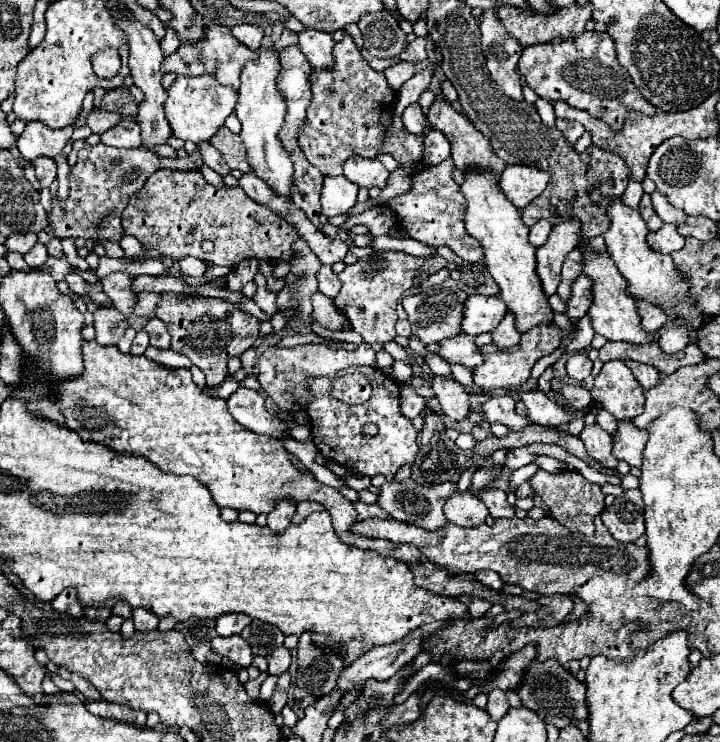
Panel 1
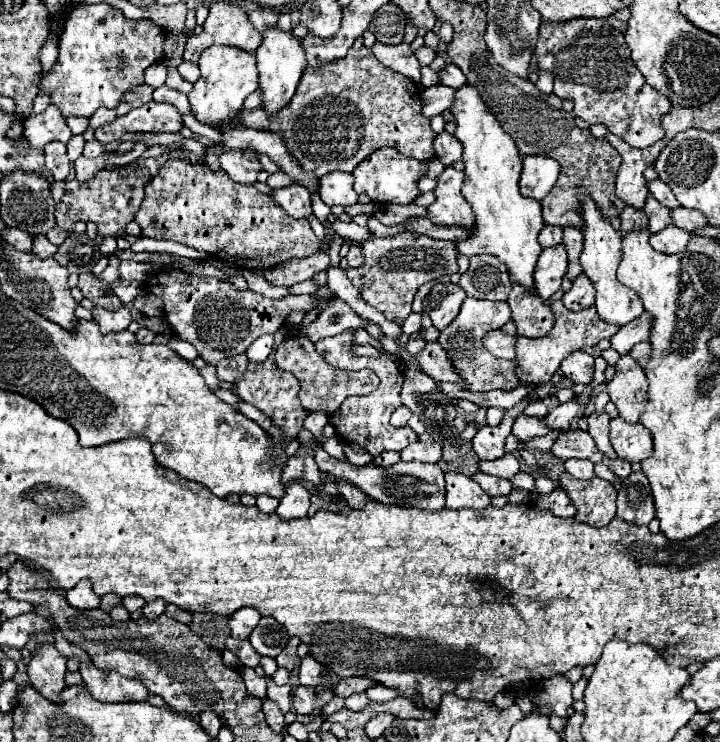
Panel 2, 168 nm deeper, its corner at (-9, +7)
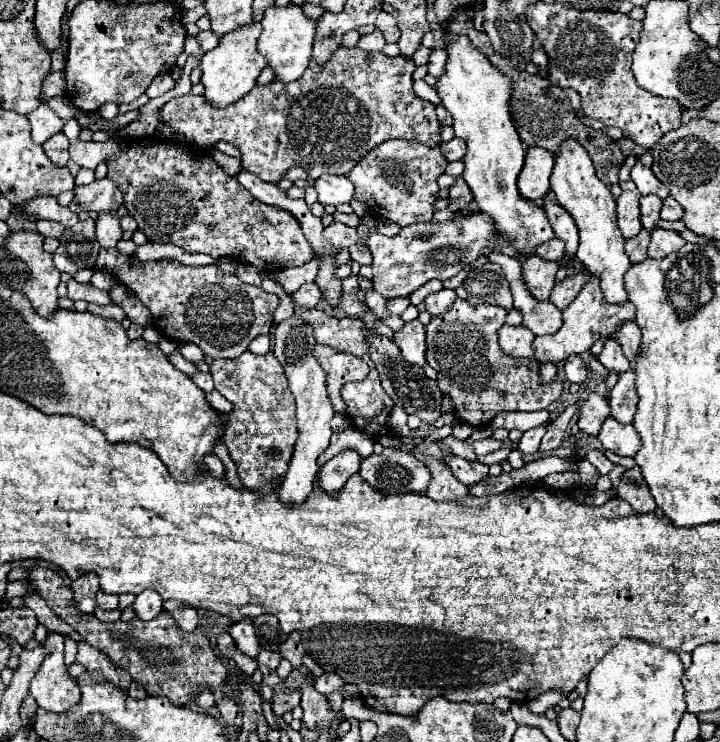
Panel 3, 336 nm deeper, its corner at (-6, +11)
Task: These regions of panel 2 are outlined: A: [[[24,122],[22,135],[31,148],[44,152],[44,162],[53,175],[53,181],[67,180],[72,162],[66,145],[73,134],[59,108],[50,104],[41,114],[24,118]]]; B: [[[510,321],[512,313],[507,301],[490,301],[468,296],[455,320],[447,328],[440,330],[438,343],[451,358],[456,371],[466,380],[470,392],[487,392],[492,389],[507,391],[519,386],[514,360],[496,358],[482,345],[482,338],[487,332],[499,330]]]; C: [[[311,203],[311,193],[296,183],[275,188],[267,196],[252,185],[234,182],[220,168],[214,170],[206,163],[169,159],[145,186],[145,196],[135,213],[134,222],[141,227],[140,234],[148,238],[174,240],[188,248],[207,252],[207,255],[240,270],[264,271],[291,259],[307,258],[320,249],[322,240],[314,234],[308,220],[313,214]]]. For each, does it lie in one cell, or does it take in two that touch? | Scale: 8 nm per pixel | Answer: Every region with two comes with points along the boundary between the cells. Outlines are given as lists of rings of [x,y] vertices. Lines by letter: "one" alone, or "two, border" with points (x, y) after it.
A: two, border (65, 145), (61, 141), (50, 141), (42, 151)
B: one
C: two, border (269, 197), (292, 217), (307, 219)

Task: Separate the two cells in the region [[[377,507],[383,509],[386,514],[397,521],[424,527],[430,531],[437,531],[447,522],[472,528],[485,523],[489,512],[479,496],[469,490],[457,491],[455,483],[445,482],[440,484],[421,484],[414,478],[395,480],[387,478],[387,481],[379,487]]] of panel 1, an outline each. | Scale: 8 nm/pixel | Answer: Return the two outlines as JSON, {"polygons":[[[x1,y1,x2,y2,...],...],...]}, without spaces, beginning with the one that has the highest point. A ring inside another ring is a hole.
{"polygons":[[[393,477,387,478,379,489,377,507,383,509,391,518,414,524,417,527,424,527,430,531,437,531,447,523,443,508,448,497,454,490,457,490,457,487,451,482,427,485,417,483,414,478,395,480]],[[454,490,444,505,443,513,447,522,468,528,485,523,489,514,479,496,469,490]]]}

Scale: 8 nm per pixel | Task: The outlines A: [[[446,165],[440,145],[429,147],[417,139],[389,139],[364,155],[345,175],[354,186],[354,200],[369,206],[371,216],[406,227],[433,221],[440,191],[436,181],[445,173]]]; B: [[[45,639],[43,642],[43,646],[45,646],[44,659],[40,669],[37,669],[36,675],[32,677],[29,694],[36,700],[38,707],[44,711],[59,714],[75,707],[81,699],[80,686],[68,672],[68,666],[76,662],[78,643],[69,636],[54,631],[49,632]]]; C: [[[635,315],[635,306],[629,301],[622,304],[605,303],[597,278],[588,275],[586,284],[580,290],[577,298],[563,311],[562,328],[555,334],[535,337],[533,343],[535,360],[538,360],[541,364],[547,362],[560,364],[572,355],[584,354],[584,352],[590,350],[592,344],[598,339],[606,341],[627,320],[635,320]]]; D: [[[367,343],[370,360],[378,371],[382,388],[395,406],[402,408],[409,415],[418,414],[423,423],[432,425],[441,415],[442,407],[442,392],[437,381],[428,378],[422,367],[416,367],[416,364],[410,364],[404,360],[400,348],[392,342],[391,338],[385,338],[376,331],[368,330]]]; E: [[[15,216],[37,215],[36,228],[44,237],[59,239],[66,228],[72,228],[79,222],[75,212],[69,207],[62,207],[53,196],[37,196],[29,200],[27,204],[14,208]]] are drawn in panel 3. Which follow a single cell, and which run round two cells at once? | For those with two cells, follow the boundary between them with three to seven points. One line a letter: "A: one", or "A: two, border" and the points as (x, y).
A: one
B: two, border (66, 636), (64, 638), (63, 659), (68, 665)
C: one
D: one
E: two, border (39, 219), (57, 221), (64, 228)

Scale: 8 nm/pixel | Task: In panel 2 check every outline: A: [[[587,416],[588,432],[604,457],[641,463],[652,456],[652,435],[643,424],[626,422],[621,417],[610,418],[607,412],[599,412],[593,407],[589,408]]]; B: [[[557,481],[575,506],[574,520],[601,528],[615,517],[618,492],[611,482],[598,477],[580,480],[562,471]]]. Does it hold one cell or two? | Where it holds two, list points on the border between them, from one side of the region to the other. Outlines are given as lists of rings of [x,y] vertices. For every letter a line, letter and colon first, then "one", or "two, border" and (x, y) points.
A: two, border (612, 418), (609, 423), (609, 437), (611, 446), (618, 456)
B: one

